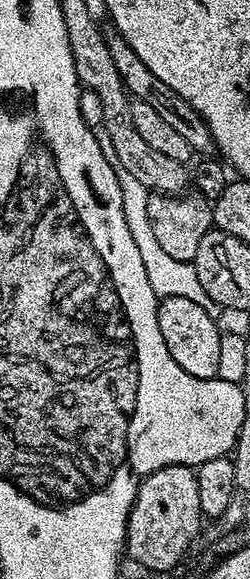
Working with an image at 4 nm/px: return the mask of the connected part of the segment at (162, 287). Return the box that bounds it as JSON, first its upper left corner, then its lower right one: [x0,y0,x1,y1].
[96,127,222,318]

